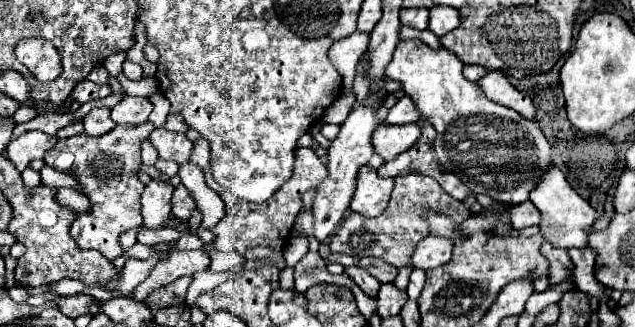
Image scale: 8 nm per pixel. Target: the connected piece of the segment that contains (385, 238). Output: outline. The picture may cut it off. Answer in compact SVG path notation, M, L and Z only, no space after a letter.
M410 173L404 177L394 179L394 189L390 197L390 205L386 211L376 219L366 219L358 213L350 213L344 223L338 227L338 231L332 235L330 251L332 253L346 253L356 257L380 257L398 269L408 265L410 253L414 253L416 245L430 233L430 225L422 219L422 213L426 209L438 209L438 213L444 213L452 217L454 221L464 221L470 217L470 211L464 209L464 205L456 199L452 199L432 177Z

